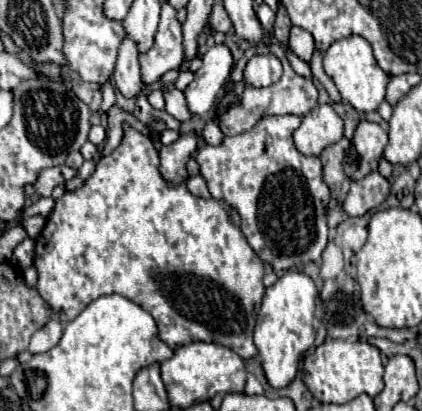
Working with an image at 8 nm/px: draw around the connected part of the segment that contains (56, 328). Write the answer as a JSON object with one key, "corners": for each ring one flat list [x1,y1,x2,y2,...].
{"corners":[[52,318,44,328,40,328,32,340,30,340,30,354,44,354,50,348,54,348,58,344,58,340,62,338,62,324]]}

